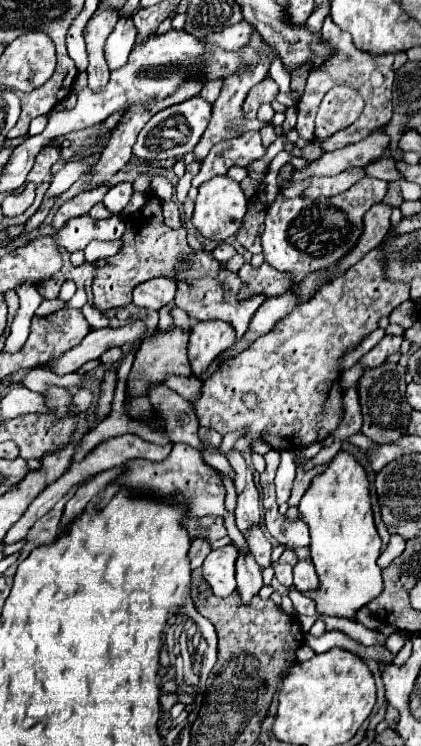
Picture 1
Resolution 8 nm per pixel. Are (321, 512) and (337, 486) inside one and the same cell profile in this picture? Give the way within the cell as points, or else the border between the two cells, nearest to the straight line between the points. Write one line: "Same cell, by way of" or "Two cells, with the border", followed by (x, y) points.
Same cell, by way of (336, 502)

